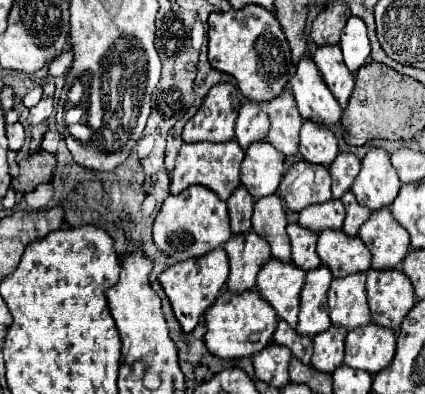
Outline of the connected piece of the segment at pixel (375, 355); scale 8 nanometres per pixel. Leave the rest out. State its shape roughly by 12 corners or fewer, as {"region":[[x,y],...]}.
{"region":[[369,323],[347,333],[345,365],[375,375],[395,355],[395,331]]}

